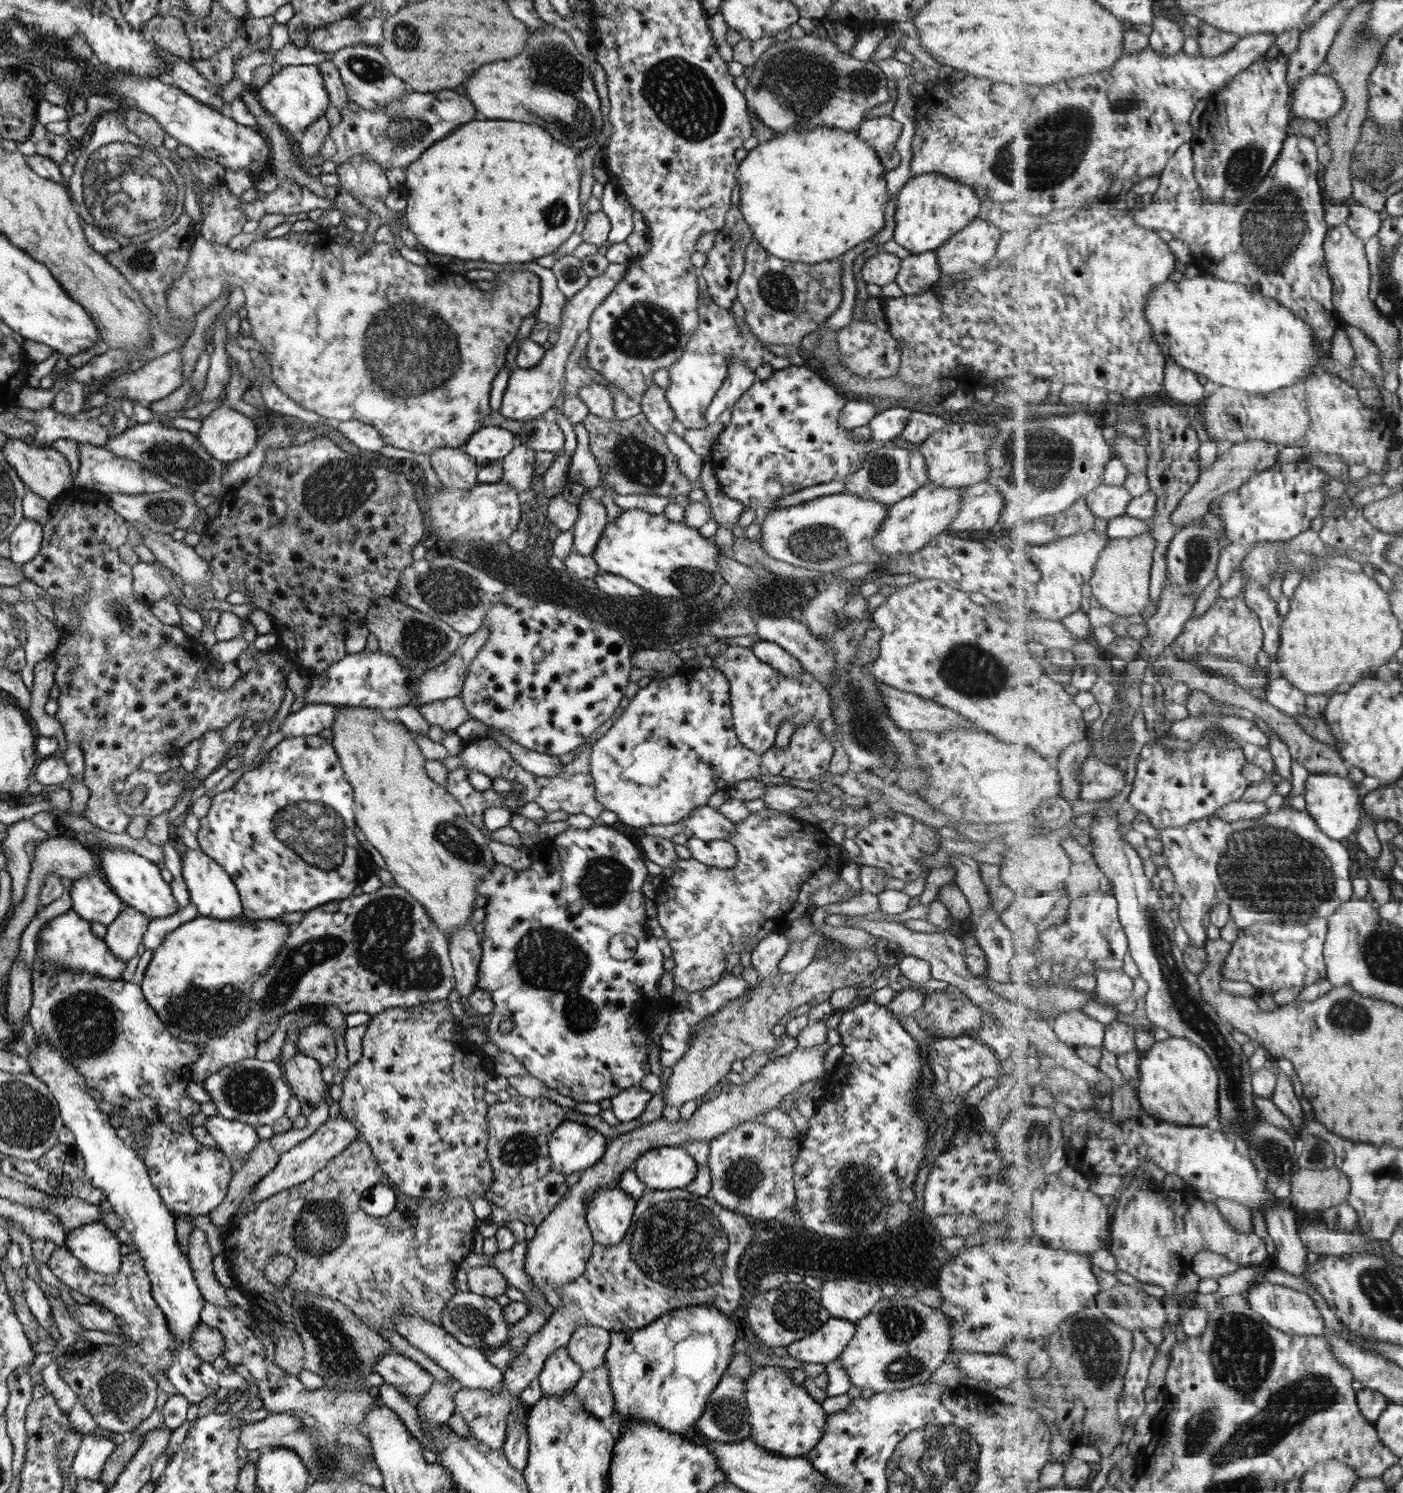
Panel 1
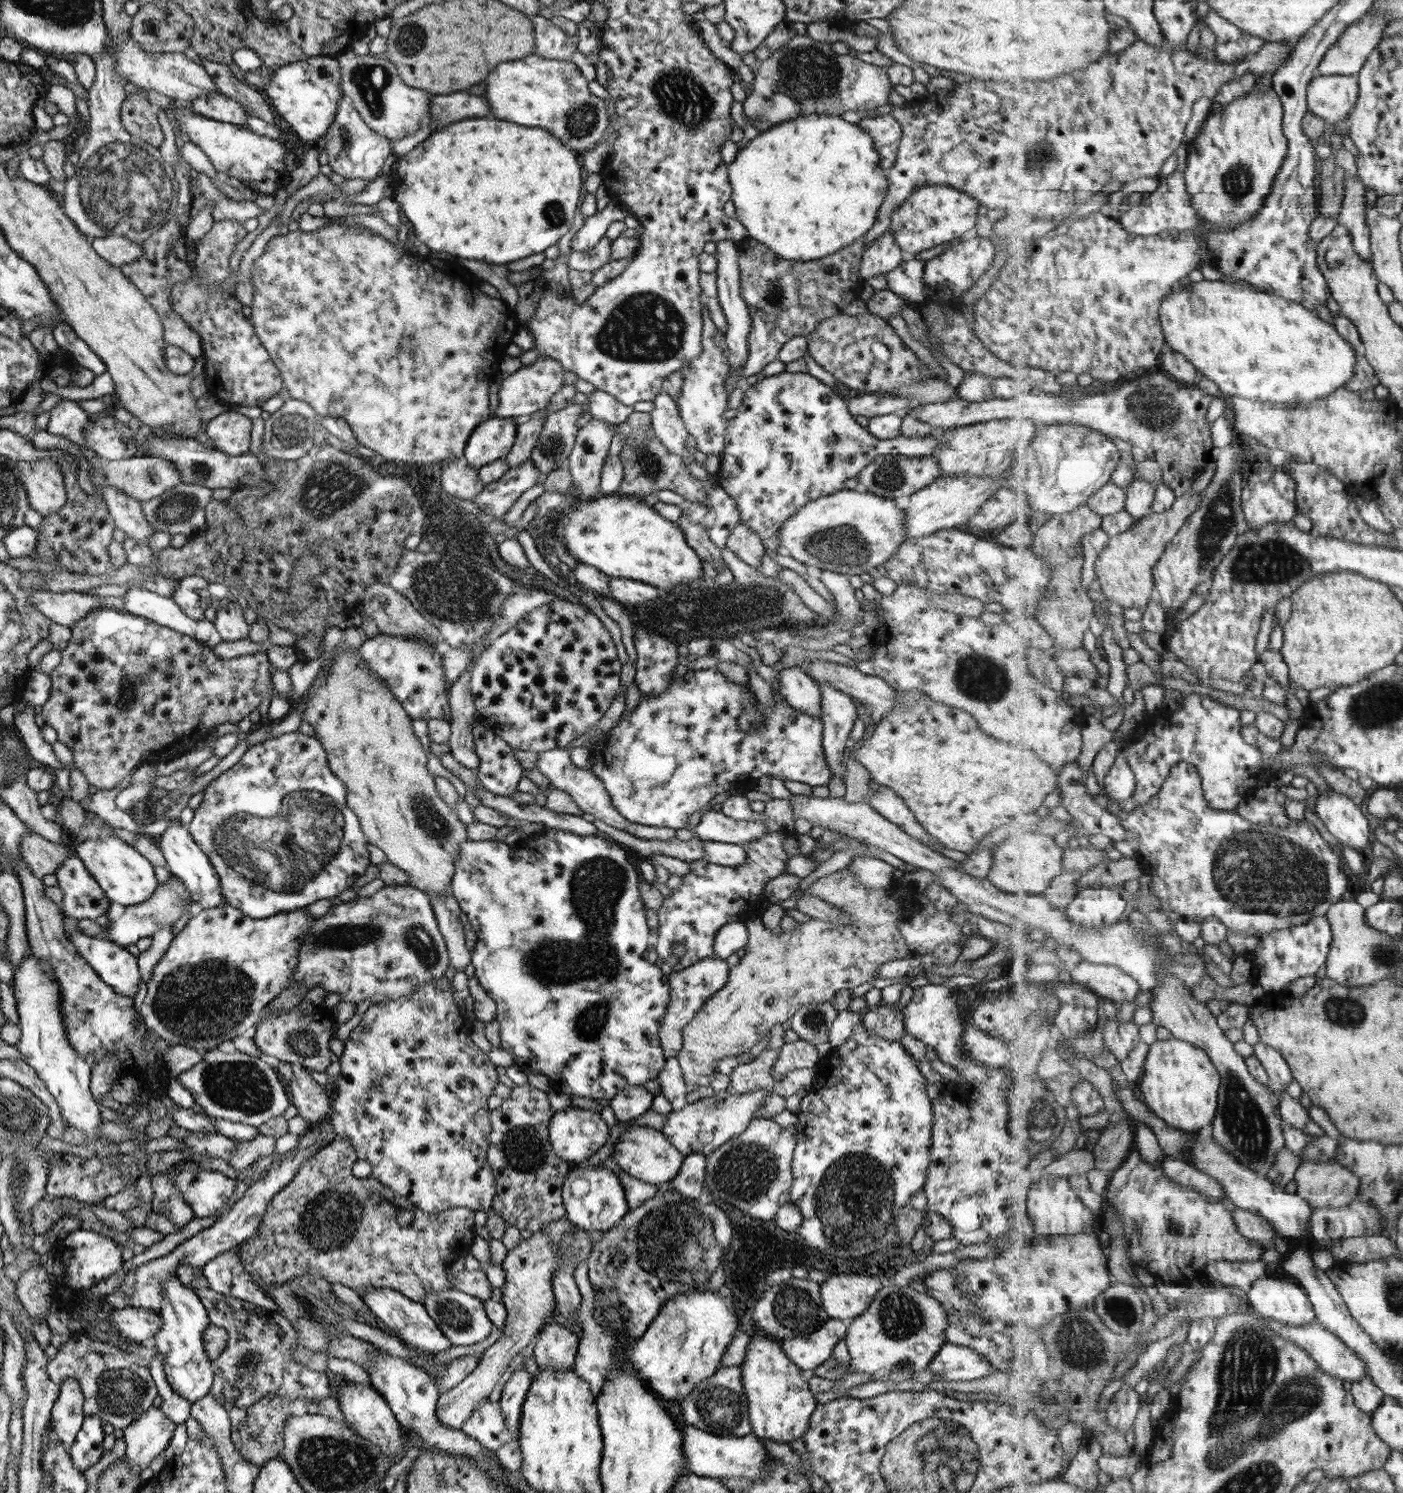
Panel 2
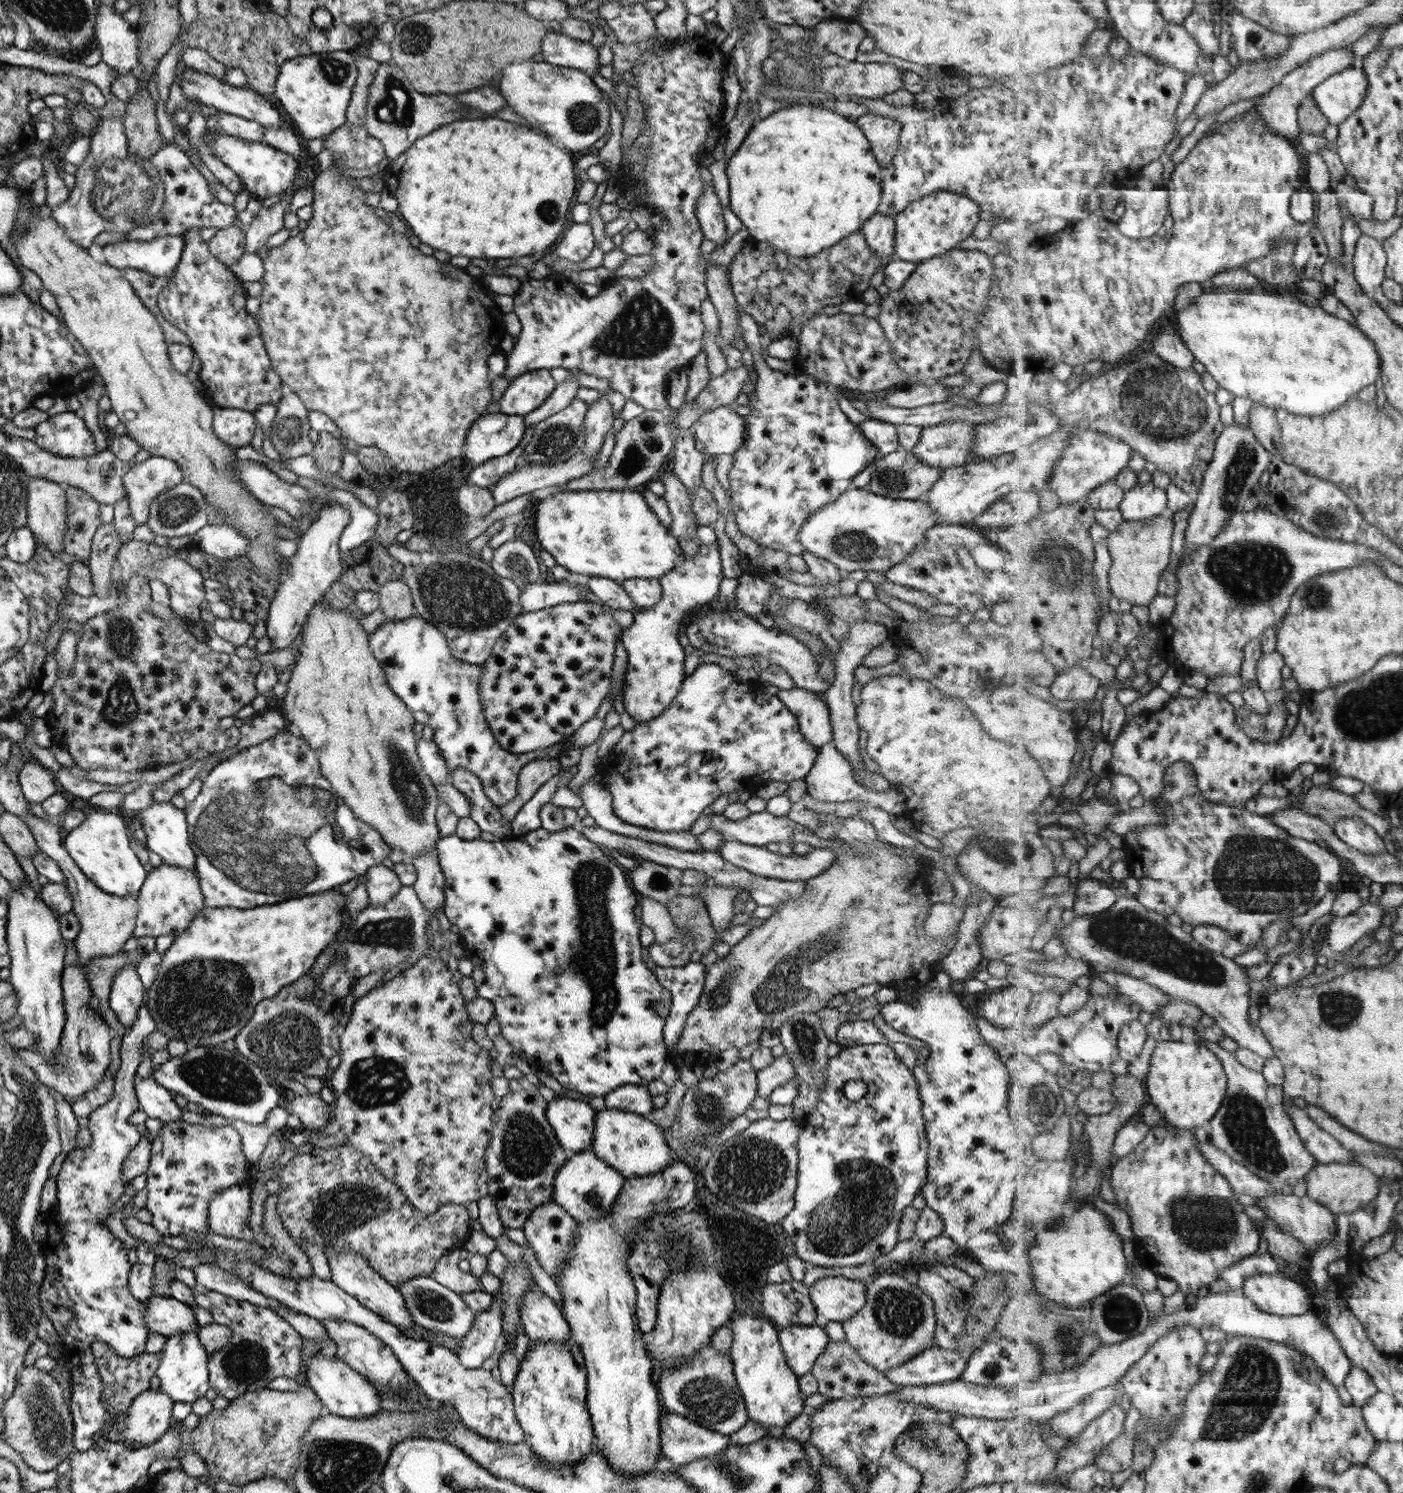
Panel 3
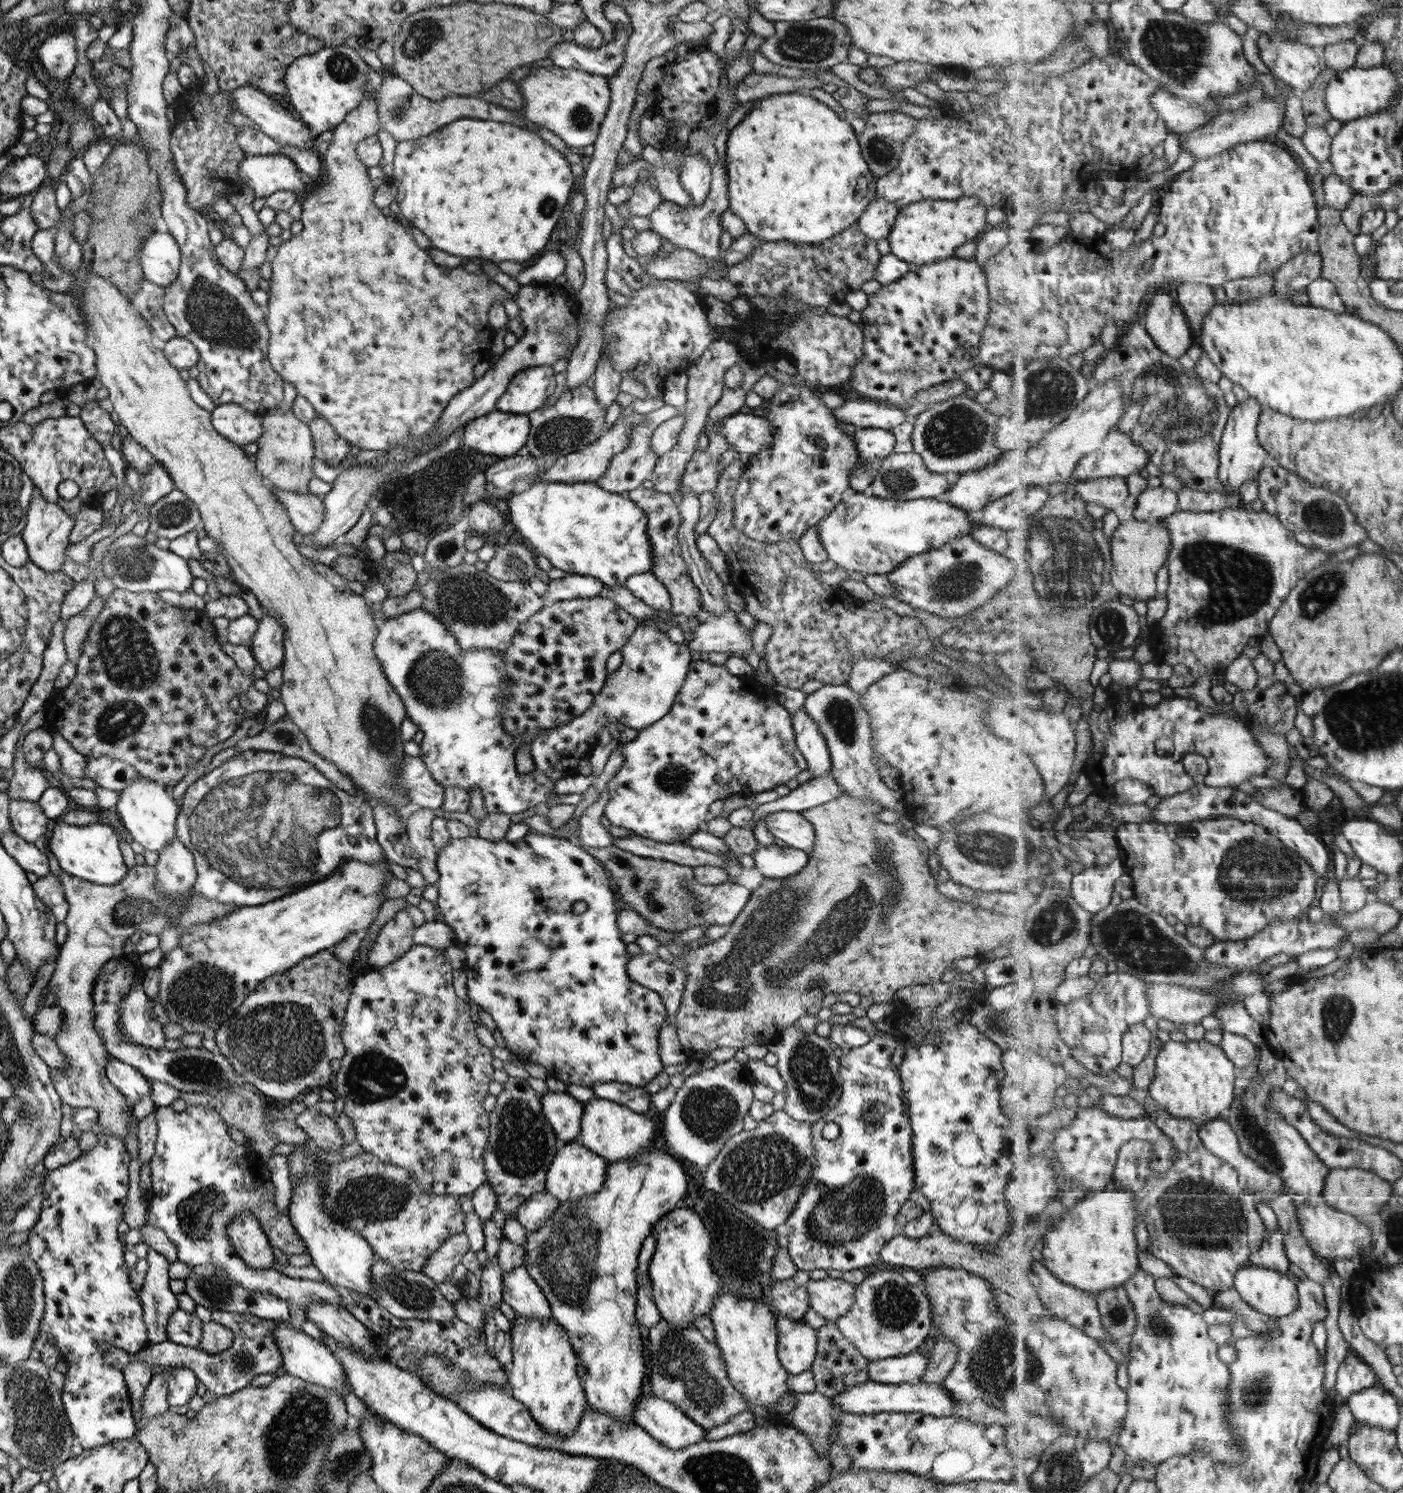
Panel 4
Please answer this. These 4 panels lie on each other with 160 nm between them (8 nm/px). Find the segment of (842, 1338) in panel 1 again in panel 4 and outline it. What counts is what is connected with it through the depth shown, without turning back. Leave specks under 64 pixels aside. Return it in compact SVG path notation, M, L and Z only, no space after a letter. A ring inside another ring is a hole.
M781 1315L776 1318L776 1355L787 1375L810 1369L816 1353L814 1328Z

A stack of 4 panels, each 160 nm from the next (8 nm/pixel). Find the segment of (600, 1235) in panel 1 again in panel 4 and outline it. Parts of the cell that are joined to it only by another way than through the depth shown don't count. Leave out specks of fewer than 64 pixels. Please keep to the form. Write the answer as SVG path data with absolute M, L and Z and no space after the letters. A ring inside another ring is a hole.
M577 1140L569 1142L562 1147L559 1146L551 1164L547 1167L544 1178L544 1190L558 1202L586 1197L588 1194L596 1193L603 1184L604 1172L608 1162L586 1150L581 1142Z

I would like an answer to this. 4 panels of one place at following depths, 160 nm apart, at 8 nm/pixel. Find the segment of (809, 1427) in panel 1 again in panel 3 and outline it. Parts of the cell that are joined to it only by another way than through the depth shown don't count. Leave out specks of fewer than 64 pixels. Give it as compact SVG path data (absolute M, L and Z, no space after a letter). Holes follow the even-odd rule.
M751 1312L731 1313L727 1327L732 1336L728 1356L748 1419L765 1428L779 1426L783 1429L799 1413L808 1411L802 1405L805 1396L798 1389L797 1376L785 1362L776 1335L777 1328L763 1317L752 1316Z

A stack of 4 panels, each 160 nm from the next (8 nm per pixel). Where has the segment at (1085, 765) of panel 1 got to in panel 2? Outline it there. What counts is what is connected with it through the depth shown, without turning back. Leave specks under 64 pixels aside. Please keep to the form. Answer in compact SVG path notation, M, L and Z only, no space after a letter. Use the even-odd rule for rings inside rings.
M1121 753L1104 780L1108 796L1118 801L1133 798L1136 789L1136 774L1127 762L1127 754Z

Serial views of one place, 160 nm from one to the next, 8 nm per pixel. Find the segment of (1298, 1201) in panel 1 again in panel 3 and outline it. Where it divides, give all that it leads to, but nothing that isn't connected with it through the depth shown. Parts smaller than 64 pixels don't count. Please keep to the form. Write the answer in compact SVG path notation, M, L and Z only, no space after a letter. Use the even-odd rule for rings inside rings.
M1319 1163L1307 1178L1307 1194L1329 1207L1334 1214L1353 1213L1365 1208L1377 1198L1383 1183L1369 1168L1353 1163Z

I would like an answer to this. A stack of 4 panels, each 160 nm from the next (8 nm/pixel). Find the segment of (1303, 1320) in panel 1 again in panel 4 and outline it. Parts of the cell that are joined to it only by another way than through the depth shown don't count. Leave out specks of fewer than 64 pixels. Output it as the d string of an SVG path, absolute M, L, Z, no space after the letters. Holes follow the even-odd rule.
M1247 1264L1238 1270L1234 1280L1234 1287L1240 1292L1242 1299L1250 1304L1255 1310L1263 1314L1286 1317L1298 1310L1300 1294L1297 1279L1290 1274L1283 1275L1265 1267Z

